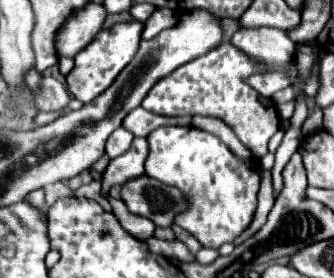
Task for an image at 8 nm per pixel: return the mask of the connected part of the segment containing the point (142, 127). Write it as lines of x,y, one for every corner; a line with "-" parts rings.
136,107
126,115
122,123
122,127
128,129
134,137
148,137
148,133
162,125
190,125
190,117
162,117
142,107

